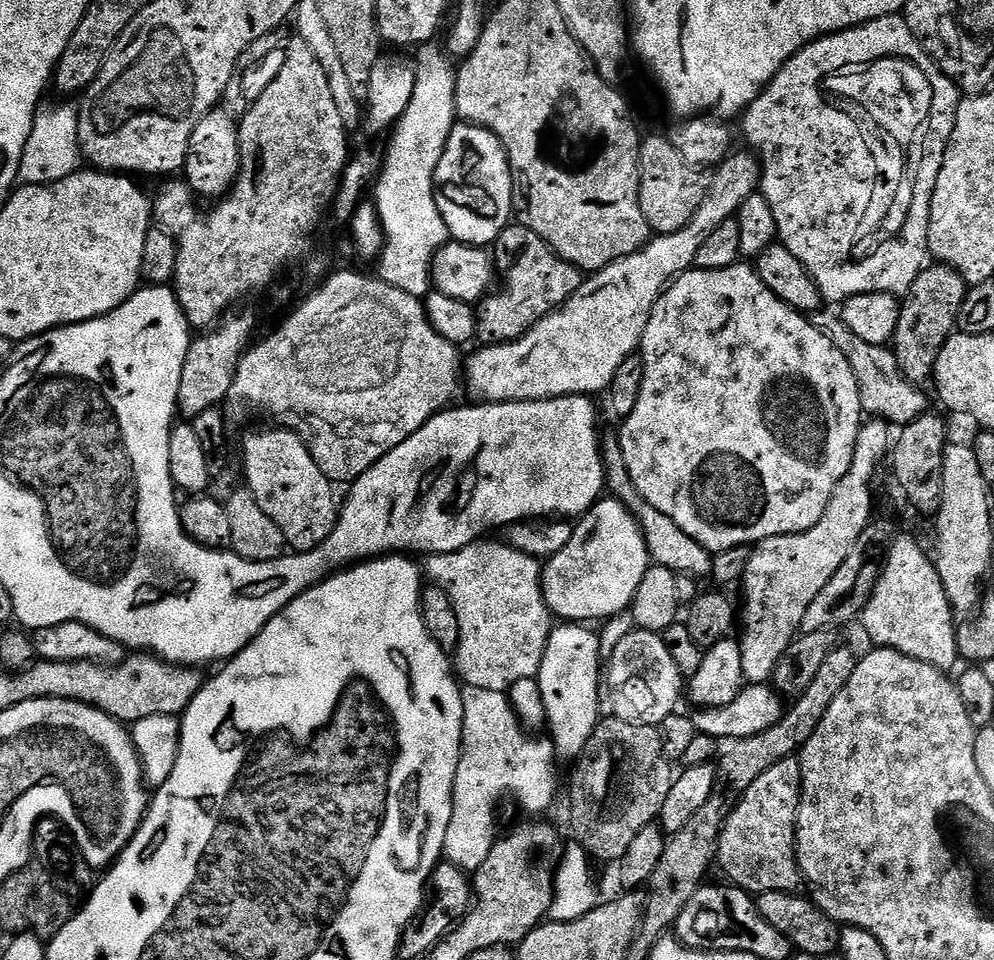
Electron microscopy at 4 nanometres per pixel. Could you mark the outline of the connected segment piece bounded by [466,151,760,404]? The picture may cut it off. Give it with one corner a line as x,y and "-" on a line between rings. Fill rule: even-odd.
747,151
738,152
729,155
711,173
712,180
710,176
702,206
698,206
694,218
690,218
690,222
682,226
682,230
665,236
653,235
642,250
614,261
601,272
589,275
559,310
542,318
513,344
490,344
481,347
481,352
474,353
469,360
467,357
466,392
468,388
469,394
473,396
472,400
482,404
509,404
527,400
553,400
559,396
588,396
592,392
600,391
603,393
609,387
614,374
617,374
618,368
626,362
628,356
639,349
640,339
644,337
650,314
660,295
676,277
695,265
698,249
706,242
706,238
710,238
710,234
714,234
714,230
722,226
722,222
733,219
751,196
757,195
760,186
760,161

